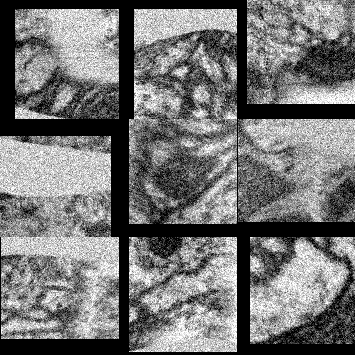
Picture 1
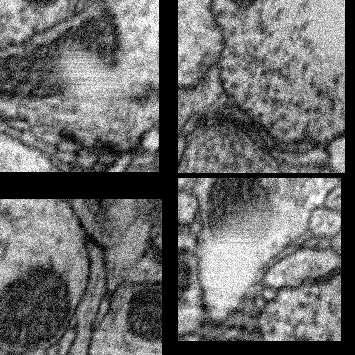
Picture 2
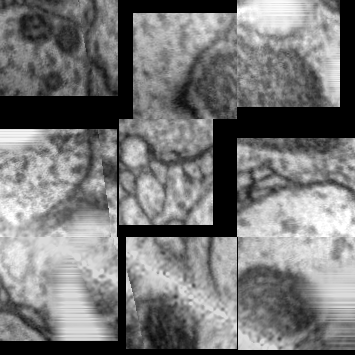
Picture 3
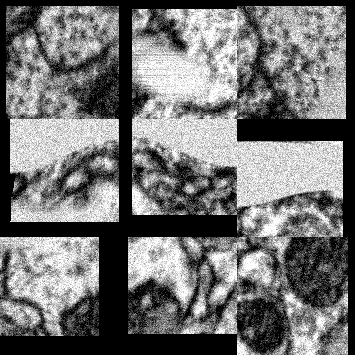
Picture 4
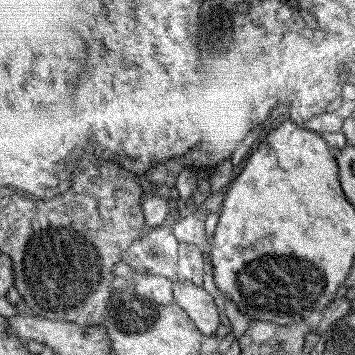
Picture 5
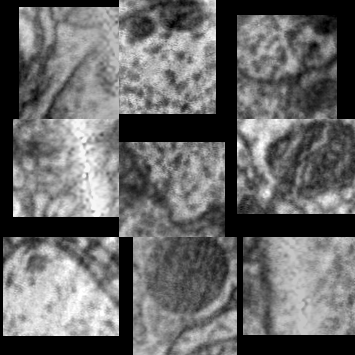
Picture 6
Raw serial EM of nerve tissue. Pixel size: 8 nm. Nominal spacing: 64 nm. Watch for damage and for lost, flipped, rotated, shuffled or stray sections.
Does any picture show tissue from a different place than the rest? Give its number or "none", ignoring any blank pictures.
1

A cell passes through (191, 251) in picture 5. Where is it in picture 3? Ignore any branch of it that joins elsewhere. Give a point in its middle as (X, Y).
(150, 194)

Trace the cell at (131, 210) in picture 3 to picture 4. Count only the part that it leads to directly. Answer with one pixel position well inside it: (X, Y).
(229, 266)

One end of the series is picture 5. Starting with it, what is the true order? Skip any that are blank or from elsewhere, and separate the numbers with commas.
5, 6, 4, 2, 3

